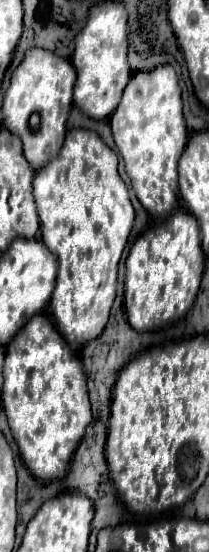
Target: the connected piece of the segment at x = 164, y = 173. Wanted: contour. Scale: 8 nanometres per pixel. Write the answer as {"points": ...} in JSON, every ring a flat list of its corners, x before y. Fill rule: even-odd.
{"points":[[159,66,147,74,137,72,129,80,117,110,109,118,131,186,153,218,169,216,177,204,177,162,189,138,181,110,181,88,175,70,171,66]]}

